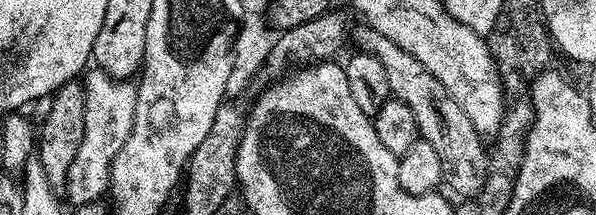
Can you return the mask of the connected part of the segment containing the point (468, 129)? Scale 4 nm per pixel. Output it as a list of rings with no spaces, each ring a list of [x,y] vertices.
[[[361,23],[352,30],[351,41],[357,44],[356,48],[362,53],[375,55],[379,63],[387,70],[387,83],[389,92],[396,100],[407,103],[411,107],[411,115],[415,115],[415,123],[420,140],[431,143],[435,147],[435,155],[439,155],[441,160],[441,172],[444,184],[449,184],[450,194],[458,193],[461,199],[473,199],[481,192],[485,185],[485,180],[489,178],[491,164],[489,157],[485,154],[483,138],[481,134],[471,127],[471,119],[463,112],[463,107],[451,99],[447,87],[415,59],[408,51],[403,51],[403,47],[398,47],[396,43],[391,43],[387,35],[379,35],[371,26]]]

